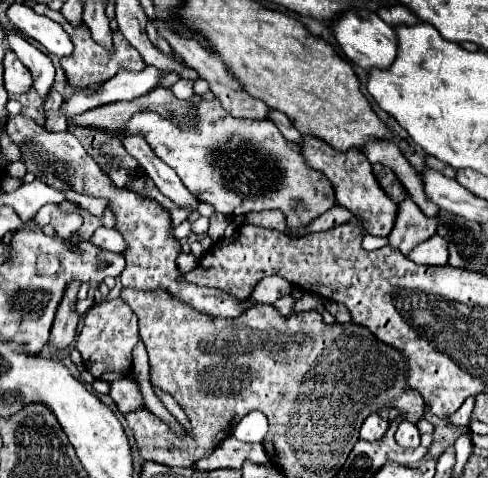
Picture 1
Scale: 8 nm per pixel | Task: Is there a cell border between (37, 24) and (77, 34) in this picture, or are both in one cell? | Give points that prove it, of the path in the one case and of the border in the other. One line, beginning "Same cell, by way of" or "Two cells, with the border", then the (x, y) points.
Two cells, with the border (33, 8), (35, 13), (49, 17), (55, 23), (62, 25), (67, 35), (71, 38), (74, 45), (74, 54), (68, 58), (60, 58)

